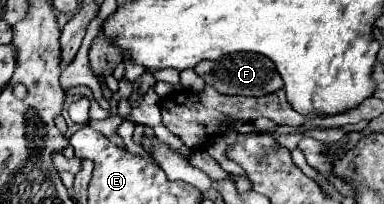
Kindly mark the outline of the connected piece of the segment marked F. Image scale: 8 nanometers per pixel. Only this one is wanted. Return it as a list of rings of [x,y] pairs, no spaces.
[[[235,53],[235,55],[227,55],[223,59],[217,59],[217,61],[201,61],[201,63],[197,63],[197,67],[193,71],[199,77],[203,77],[203,81],[207,85],[215,87],[223,95],[263,97],[263,95],[269,95],[283,87],[283,79],[275,71],[273,63],[257,53]]]

